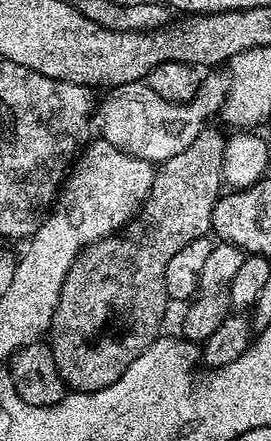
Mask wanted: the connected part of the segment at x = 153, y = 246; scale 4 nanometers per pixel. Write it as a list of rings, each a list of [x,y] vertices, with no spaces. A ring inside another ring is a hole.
[[[206,127],[195,143],[179,155],[160,162],[153,175],[153,186],[147,199],[132,221],[109,237],[99,239],[82,249],[63,287],[59,291],[59,303],[49,324],[47,344],[53,351],[55,367],[66,386],[74,393],[94,393],[103,387],[111,387],[127,367],[135,363],[162,336],[161,324],[165,321],[165,308],[171,305],[167,295],[165,268],[171,263],[171,255],[187,247],[195,239],[206,236],[211,229],[211,211],[223,192],[221,168],[225,150],[224,132]]]

